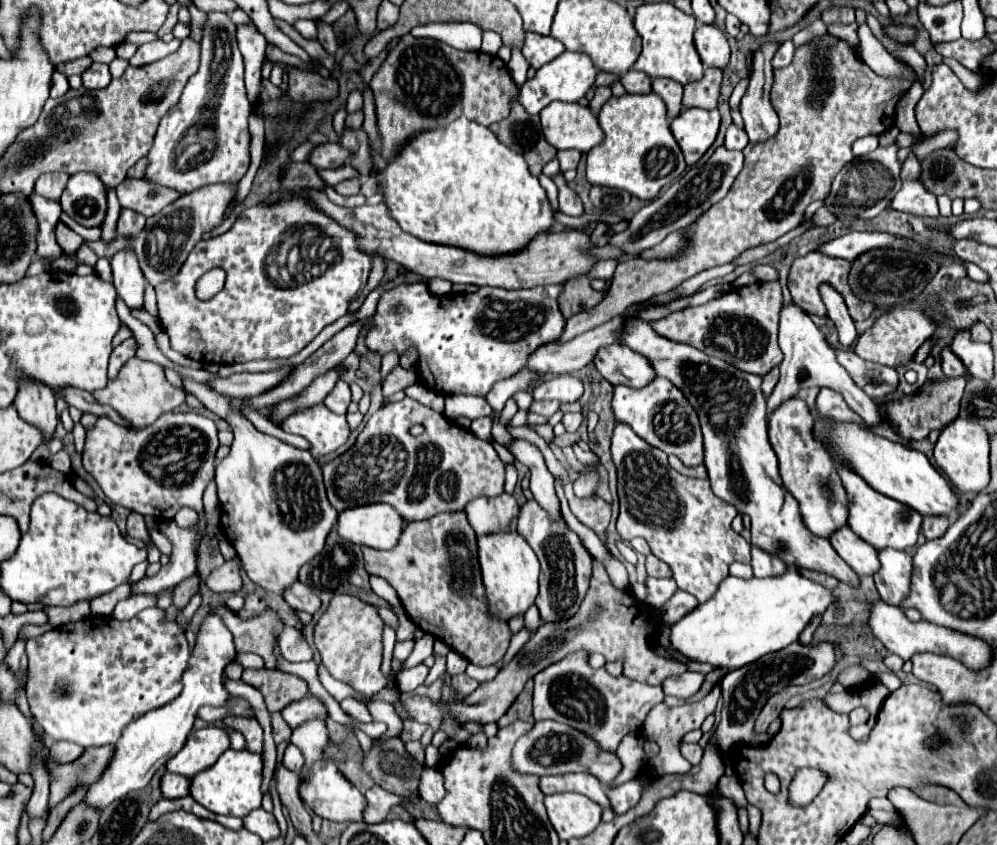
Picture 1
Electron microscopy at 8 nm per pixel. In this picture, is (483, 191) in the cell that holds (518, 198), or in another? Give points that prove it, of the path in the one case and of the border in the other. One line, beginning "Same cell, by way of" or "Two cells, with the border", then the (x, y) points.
Same cell, by way of (502, 181)

